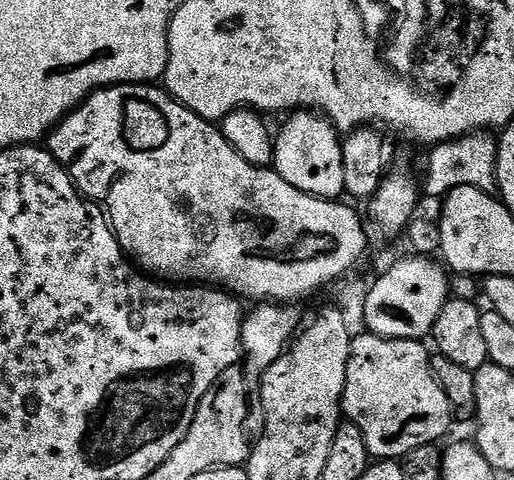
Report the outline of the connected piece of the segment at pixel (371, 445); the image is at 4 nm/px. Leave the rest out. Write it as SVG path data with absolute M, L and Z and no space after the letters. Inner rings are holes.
M374 334L356 335L351 341L351 353L349 354L348 374L345 378L345 390L343 391L343 416L350 423L357 426L357 430L361 430L361 434L365 438L365 446L367 452L379 462L399 462L410 456L413 450L417 450L426 444L438 445L439 439L446 434L451 428L451 420L453 421L453 409L449 398L445 398L445 390L439 385L439 380L435 377L435 369L433 367L432 353L427 353L427 344L421 340L394 340L391 336L376 336Z

